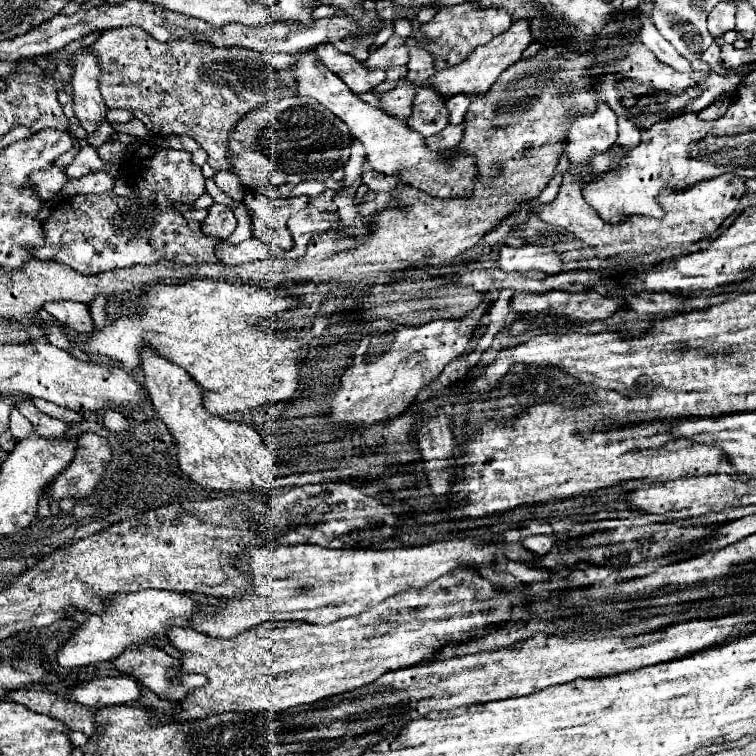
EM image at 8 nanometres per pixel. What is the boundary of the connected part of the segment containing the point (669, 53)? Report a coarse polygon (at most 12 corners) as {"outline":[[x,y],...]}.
{"outline":[[642,13],[639,40],[677,72],[691,72],[691,64],[659,34]]}

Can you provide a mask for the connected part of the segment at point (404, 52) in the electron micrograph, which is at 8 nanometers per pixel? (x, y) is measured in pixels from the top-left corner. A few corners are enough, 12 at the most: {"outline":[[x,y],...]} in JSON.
{"outline":[[393,34],[365,66],[391,70],[407,64],[407,40]]}

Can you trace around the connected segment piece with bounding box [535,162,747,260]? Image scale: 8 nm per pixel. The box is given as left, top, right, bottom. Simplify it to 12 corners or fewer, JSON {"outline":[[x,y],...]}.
{"outline":[[587,162],[570,163],[535,214],[611,258],[709,238],[735,212],[743,178],[665,190],[665,218],[611,226],[585,204]]}

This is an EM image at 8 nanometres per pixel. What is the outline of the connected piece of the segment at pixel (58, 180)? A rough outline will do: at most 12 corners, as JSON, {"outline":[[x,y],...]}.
{"outline":[[51,166],[31,176],[31,188],[43,202],[55,198],[69,178]]}

